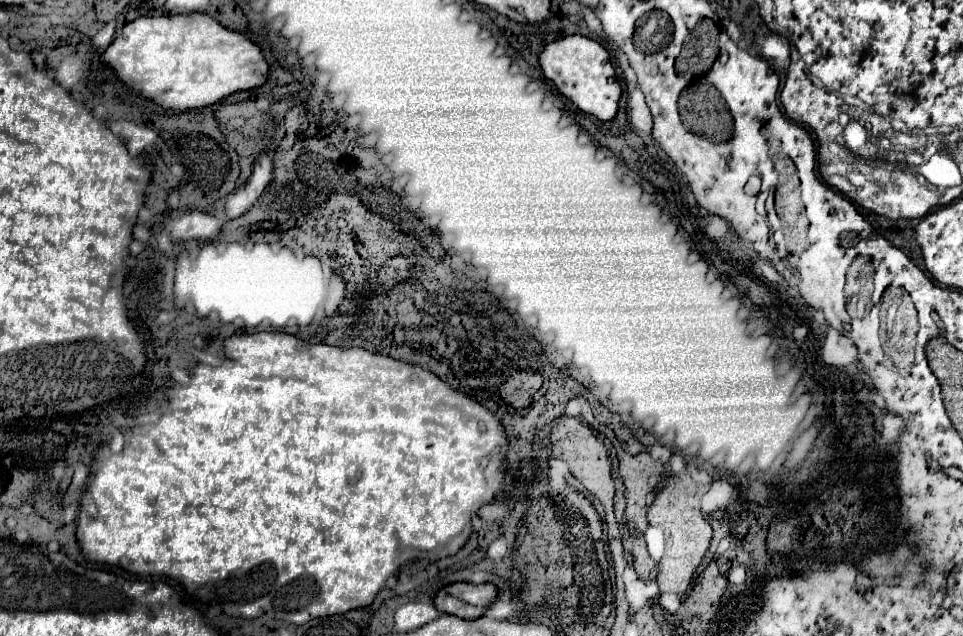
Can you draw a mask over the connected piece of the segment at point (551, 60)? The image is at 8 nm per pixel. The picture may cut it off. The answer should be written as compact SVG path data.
M565 36L545 44L539 54L539 64L547 80L553 80L557 90L567 96L577 108L599 120L611 120L619 108L621 86L615 80L615 70L609 60L609 52L587 36Z

